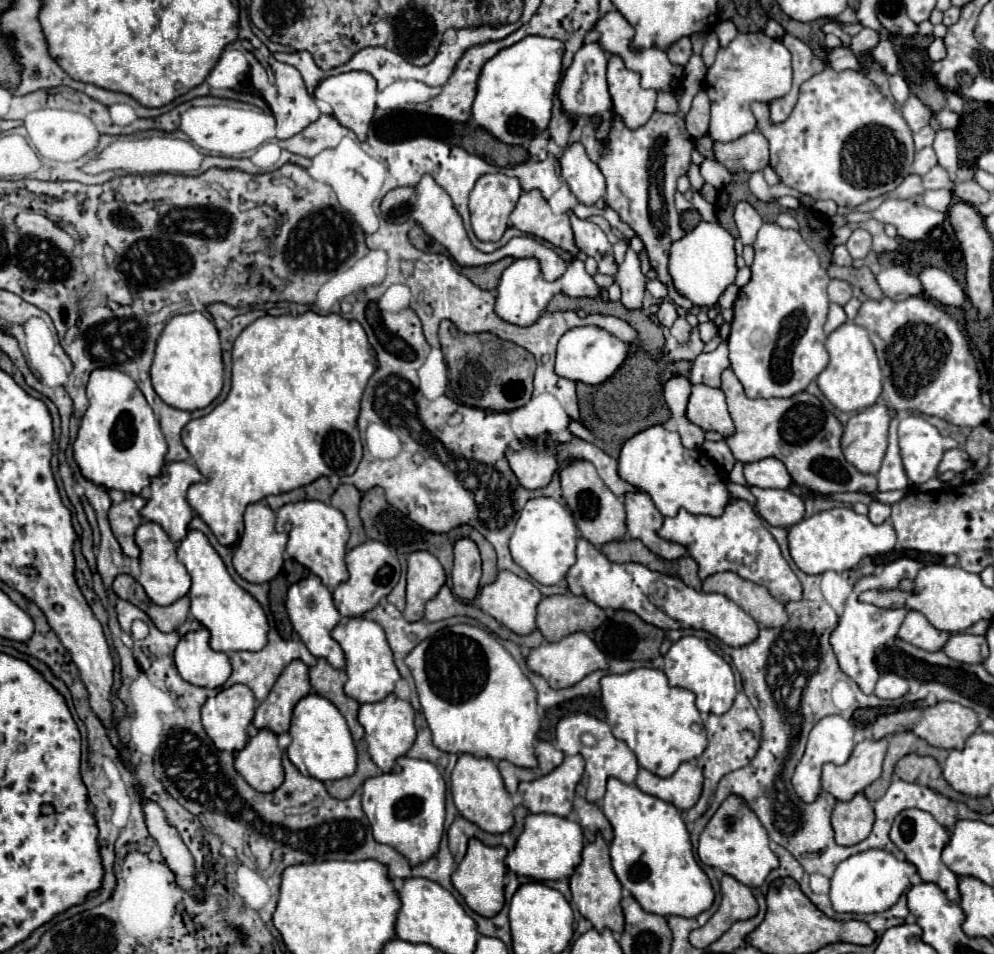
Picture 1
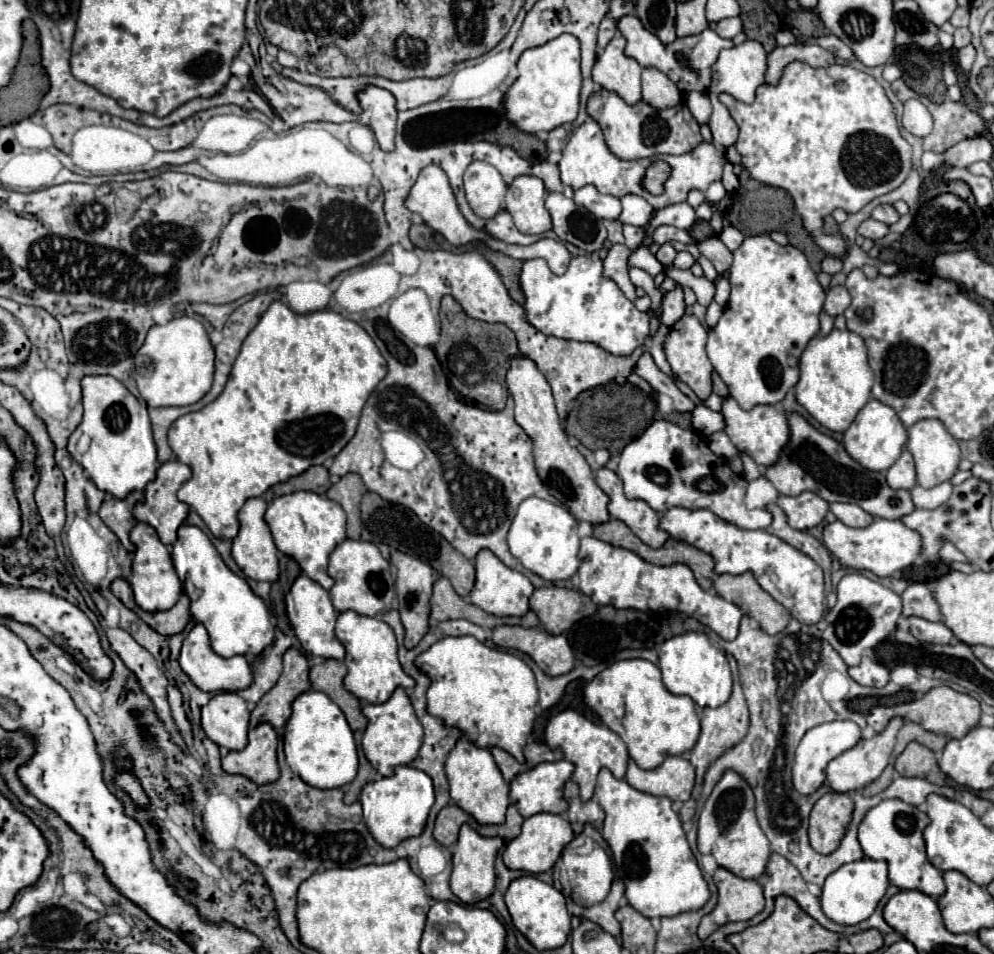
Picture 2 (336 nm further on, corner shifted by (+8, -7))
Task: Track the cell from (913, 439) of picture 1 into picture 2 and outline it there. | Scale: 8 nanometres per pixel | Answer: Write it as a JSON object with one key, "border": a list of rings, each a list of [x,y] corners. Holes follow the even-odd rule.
{"border":[[[923,419],[915,423],[913,427],[909,427],[907,431],[909,431],[907,449],[913,453],[915,465],[917,465],[917,483],[929,489],[929,487],[949,481],[957,473],[957,467],[961,461],[961,449],[959,449],[957,439],[949,435],[947,427],[939,419]]]}

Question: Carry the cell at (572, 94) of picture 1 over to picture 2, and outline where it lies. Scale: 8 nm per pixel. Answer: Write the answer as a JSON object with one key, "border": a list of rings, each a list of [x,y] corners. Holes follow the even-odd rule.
{"border":[[[605,17],[603,21],[601,21],[601,27],[599,27],[599,41],[597,41],[597,51],[601,53],[603,49],[605,49],[605,45],[615,37],[619,33],[619,29],[617,29],[617,21],[615,19],[609,19],[609,17]]]}

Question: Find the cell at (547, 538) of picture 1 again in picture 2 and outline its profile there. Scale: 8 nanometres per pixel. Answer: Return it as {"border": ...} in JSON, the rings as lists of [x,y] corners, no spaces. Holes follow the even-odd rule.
{"border":[[[527,497],[511,523],[507,545],[511,555],[515,555],[523,567],[537,573],[547,581],[571,579],[579,569],[581,561],[577,557],[579,551],[579,535],[577,535],[577,519],[561,505],[549,503],[539,497]]]}

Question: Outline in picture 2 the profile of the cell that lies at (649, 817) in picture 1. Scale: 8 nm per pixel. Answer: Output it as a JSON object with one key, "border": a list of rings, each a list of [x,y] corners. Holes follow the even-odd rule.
{"border":[[[601,769],[593,798],[597,799],[597,803],[605,811],[603,839],[609,843],[609,849],[613,853],[617,875],[625,881],[625,887],[627,887],[625,897],[631,907],[635,907],[641,915],[651,919],[651,917],[675,917],[685,911],[701,909],[707,903],[707,899],[711,897],[711,891],[699,871],[695,855],[689,849],[679,815],[671,809],[673,801],[669,797],[655,797],[649,793],[637,791],[625,779],[615,779],[609,769]]]}

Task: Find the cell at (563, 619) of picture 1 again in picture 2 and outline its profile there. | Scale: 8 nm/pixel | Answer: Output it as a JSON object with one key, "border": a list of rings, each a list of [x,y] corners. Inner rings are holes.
{"border":[[[539,587],[529,597],[531,609],[537,613],[543,629],[551,635],[565,633],[573,623],[585,617],[583,605],[591,607],[591,599],[575,589]]]}

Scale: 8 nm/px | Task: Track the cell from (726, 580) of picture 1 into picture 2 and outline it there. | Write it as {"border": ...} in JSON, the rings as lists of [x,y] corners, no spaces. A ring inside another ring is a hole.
{"border":[[[753,573],[717,575],[713,587],[723,599],[735,603],[745,615],[753,617],[769,635],[781,633],[791,619],[789,609],[777,603],[767,591],[763,591]]]}

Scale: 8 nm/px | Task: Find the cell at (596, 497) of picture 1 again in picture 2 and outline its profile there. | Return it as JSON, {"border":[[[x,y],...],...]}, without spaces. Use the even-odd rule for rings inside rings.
{"border":[[[519,353],[511,359],[505,381],[507,381],[509,393],[515,399],[515,421],[521,425],[521,429],[533,441],[535,467],[537,467],[537,473],[541,477],[543,485],[547,487],[547,491],[561,505],[565,505],[575,515],[575,519],[589,521],[591,525],[605,523],[609,519],[609,511],[607,511],[609,497],[595,483],[595,475],[593,475],[591,467],[587,465],[587,461],[583,459],[583,455],[569,443],[565,431],[561,427],[559,415],[555,411],[551,387],[549,387],[547,379],[543,377],[543,373],[537,369],[537,365],[529,357]]]}

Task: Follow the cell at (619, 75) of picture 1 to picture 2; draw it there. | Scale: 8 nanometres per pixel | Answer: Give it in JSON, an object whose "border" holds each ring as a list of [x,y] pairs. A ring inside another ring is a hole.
{"border":[[[617,33],[609,45],[605,47],[605,51],[597,57],[595,65],[593,65],[593,81],[597,85],[601,85],[603,89],[609,89],[609,91],[615,91],[625,103],[629,105],[635,105],[639,99],[641,99],[641,65],[633,59],[633,57],[627,57],[625,55],[625,37],[621,33]]]}

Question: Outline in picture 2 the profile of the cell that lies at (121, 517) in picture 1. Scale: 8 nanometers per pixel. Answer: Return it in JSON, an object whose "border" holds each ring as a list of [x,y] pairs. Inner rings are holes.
{"border":[[[107,495],[101,509],[99,509],[99,517],[103,519],[103,523],[119,537],[119,541],[123,543],[123,547],[127,551],[135,551],[133,543],[129,541],[129,531],[133,529],[133,525],[137,523],[137,519],[133,519],[131,509],[127,507],[125,501]]]}

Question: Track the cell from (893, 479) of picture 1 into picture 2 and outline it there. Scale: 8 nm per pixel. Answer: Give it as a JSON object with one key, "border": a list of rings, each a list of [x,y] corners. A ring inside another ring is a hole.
{"border":[[[907,449],[893,463],[893,467],[887,471],[887,483],[893,489],[911,489],[911,487],[915,487],[915,483],[917,483],[915,463],[913,463],[913,455],[909,455]]]}

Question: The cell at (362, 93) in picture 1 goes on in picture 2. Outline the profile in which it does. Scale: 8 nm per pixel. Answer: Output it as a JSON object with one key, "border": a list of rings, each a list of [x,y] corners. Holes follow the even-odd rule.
{"border":[[[367,87],[359,93],[363,111],[371,117],[369,127],[373,129],[383,151],[393,151],[395,147],[395,125],[397,125],[397,107],[389,91],[379,87]]]}

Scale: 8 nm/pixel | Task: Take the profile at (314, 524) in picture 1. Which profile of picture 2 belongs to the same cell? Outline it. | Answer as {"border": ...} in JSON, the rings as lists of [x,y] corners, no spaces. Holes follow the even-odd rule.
{"border":[[[295,491],[275,497],[267,507],[265,521],[271,529],[277,549],[285,555],[291,555],[301,565],[301,569],[323,589],[331,589],[333,579],[327,575],[327,559],[335,545],[347,537],[343,507],[337,501],[321,497],[313,491]]]}

